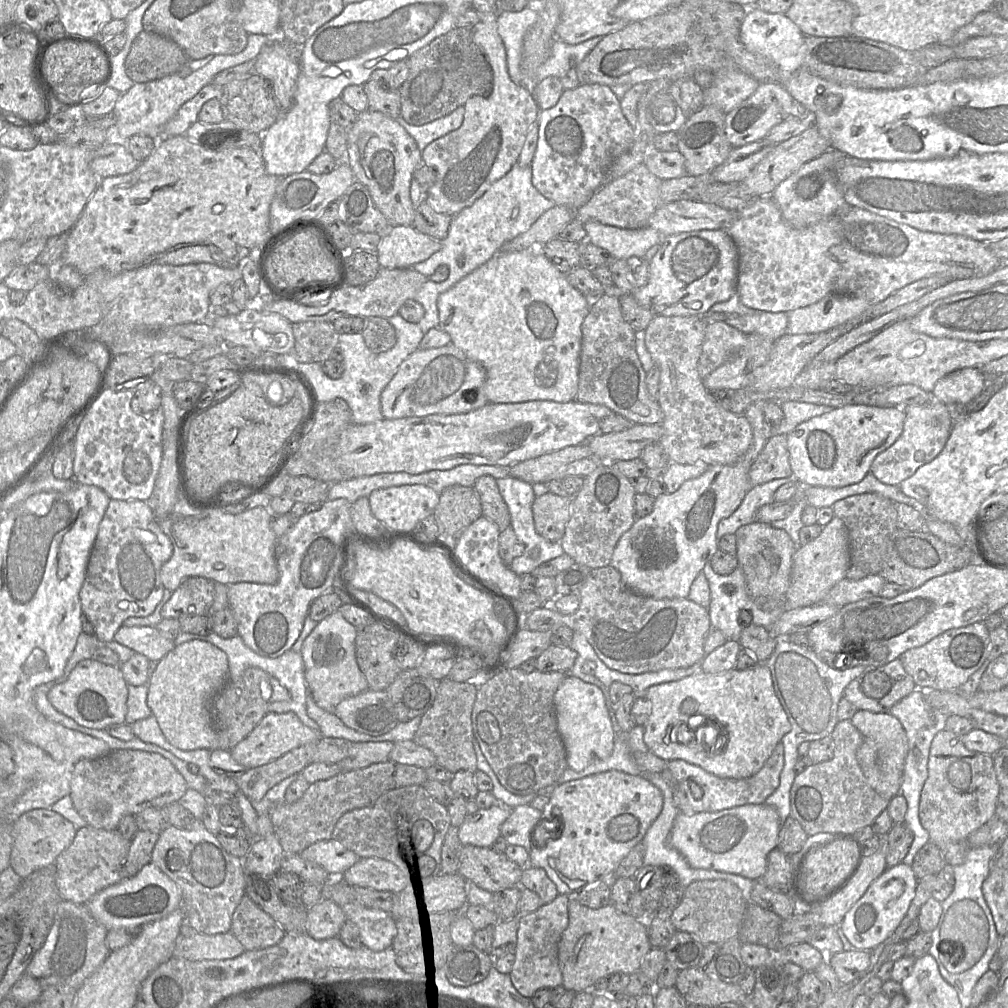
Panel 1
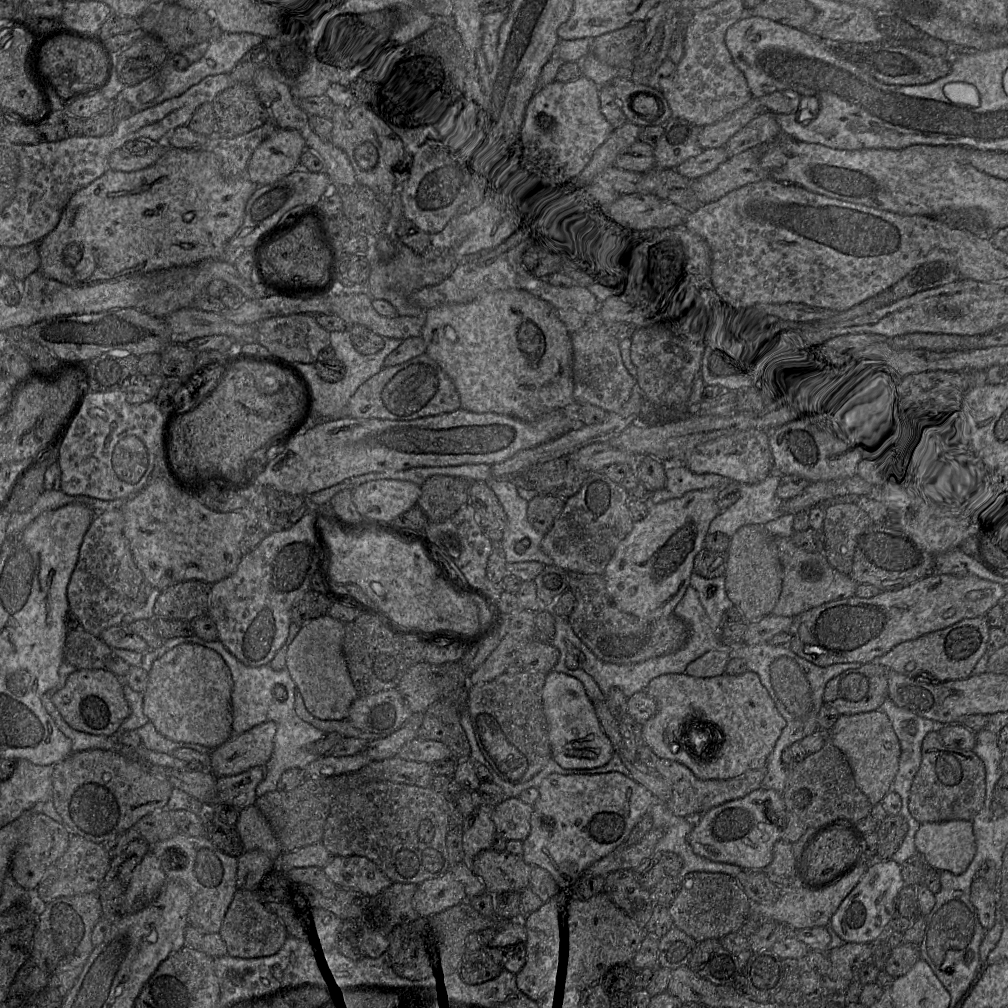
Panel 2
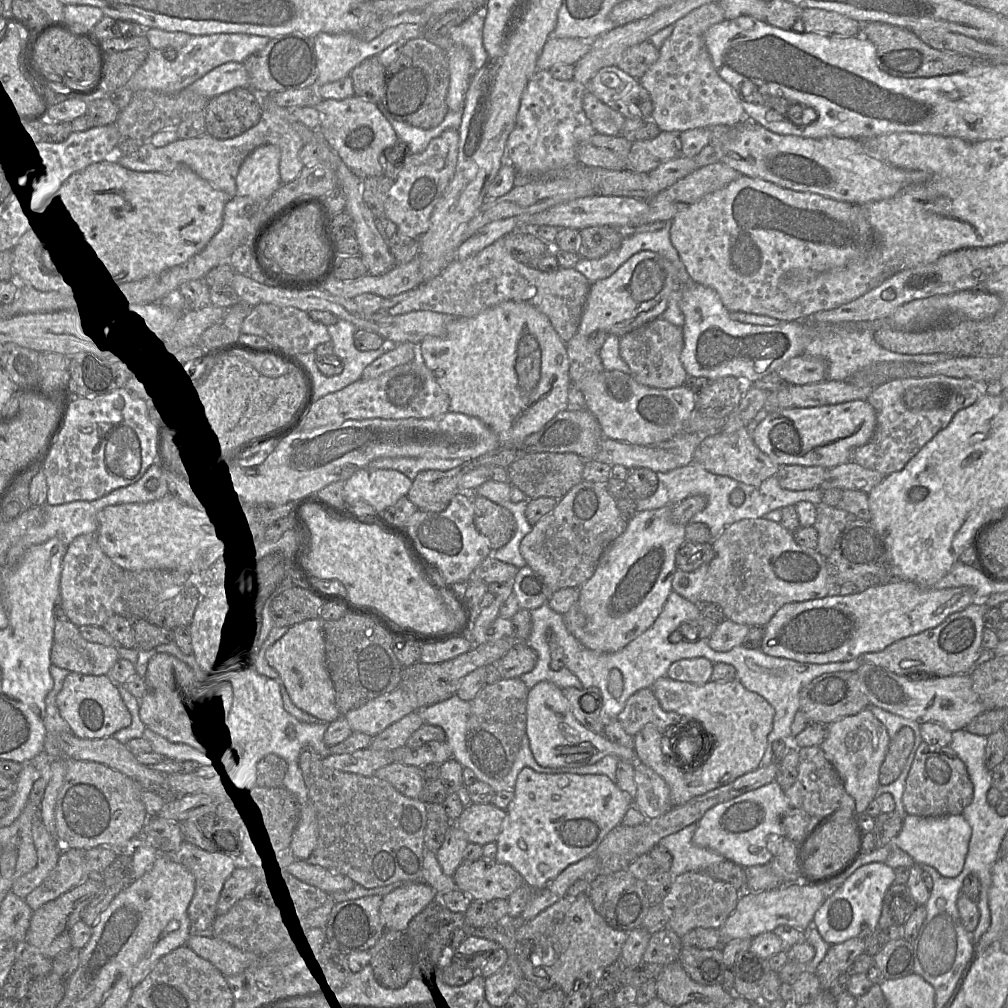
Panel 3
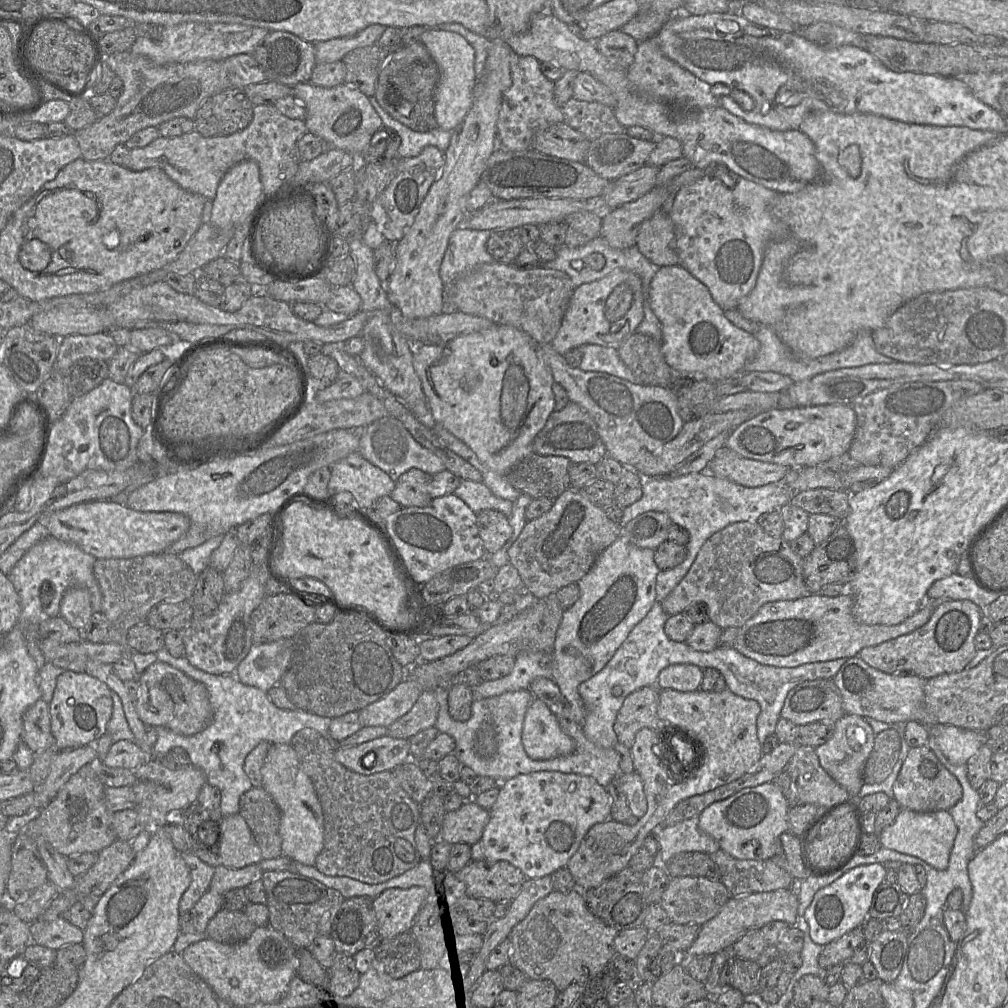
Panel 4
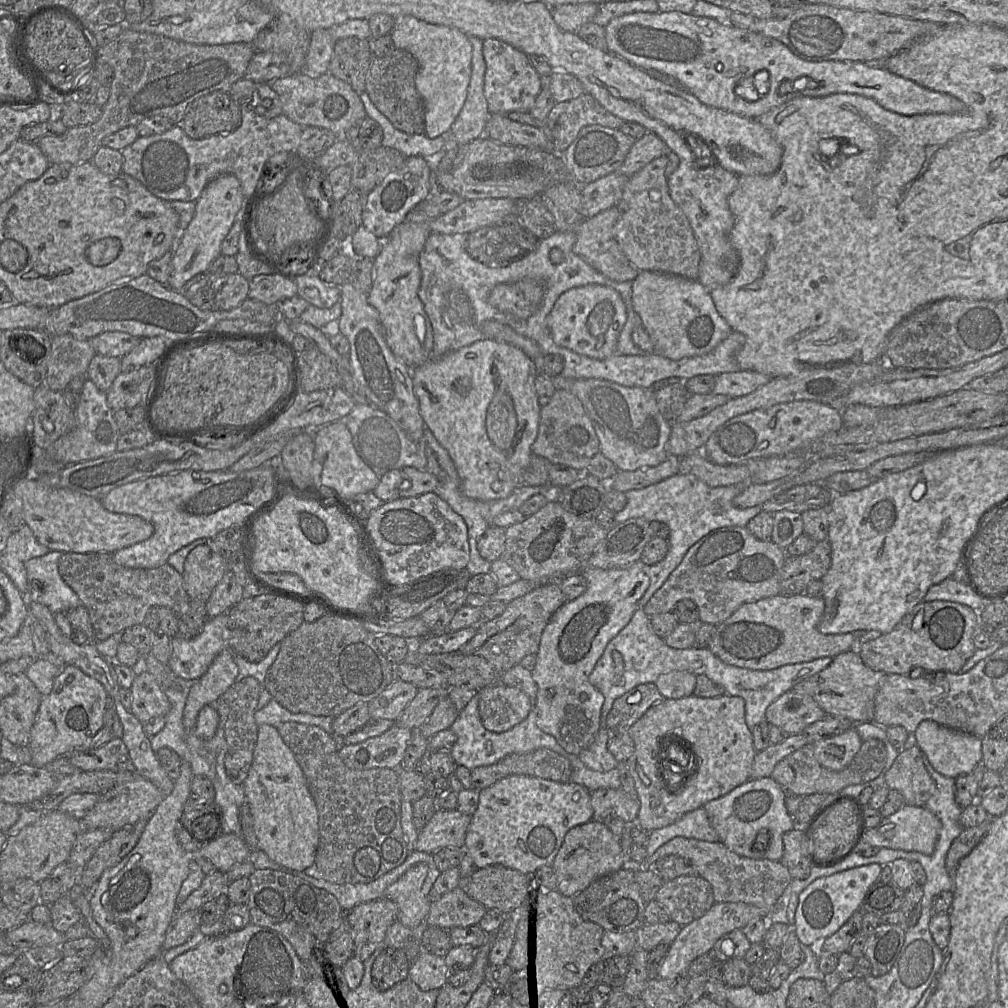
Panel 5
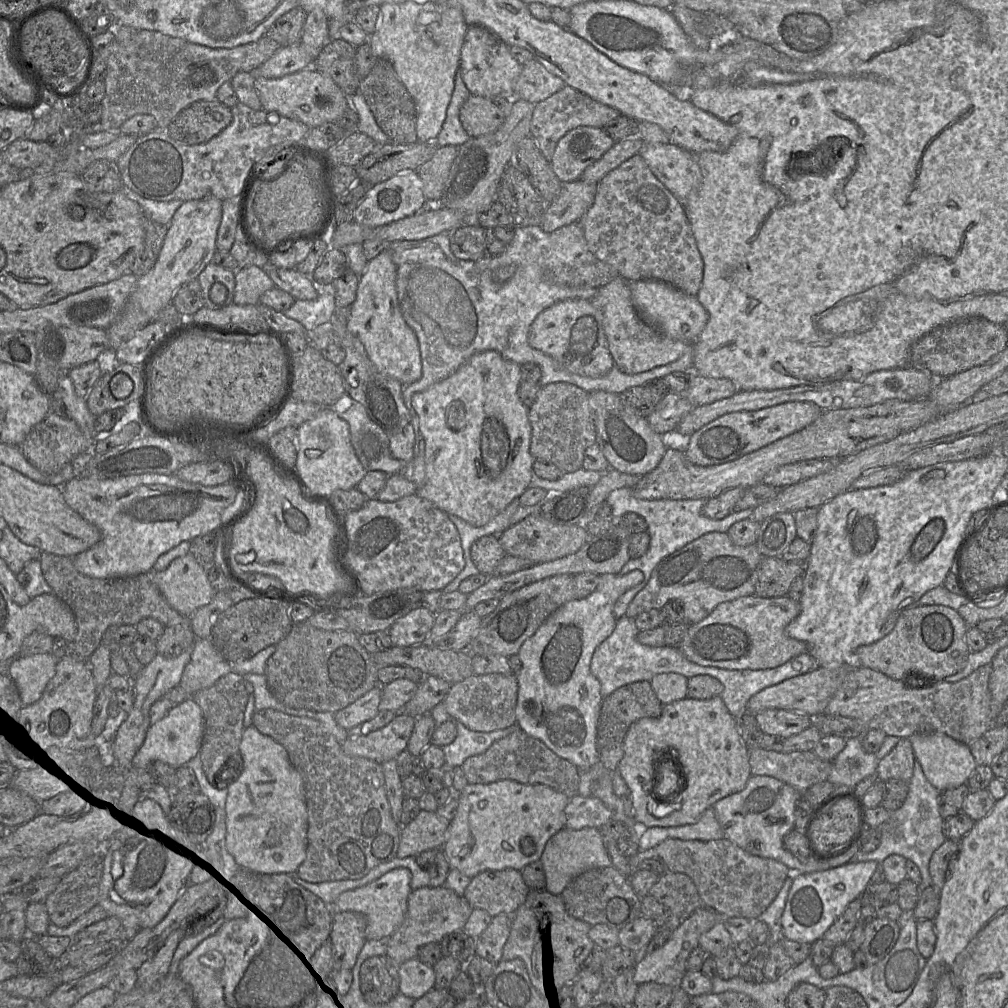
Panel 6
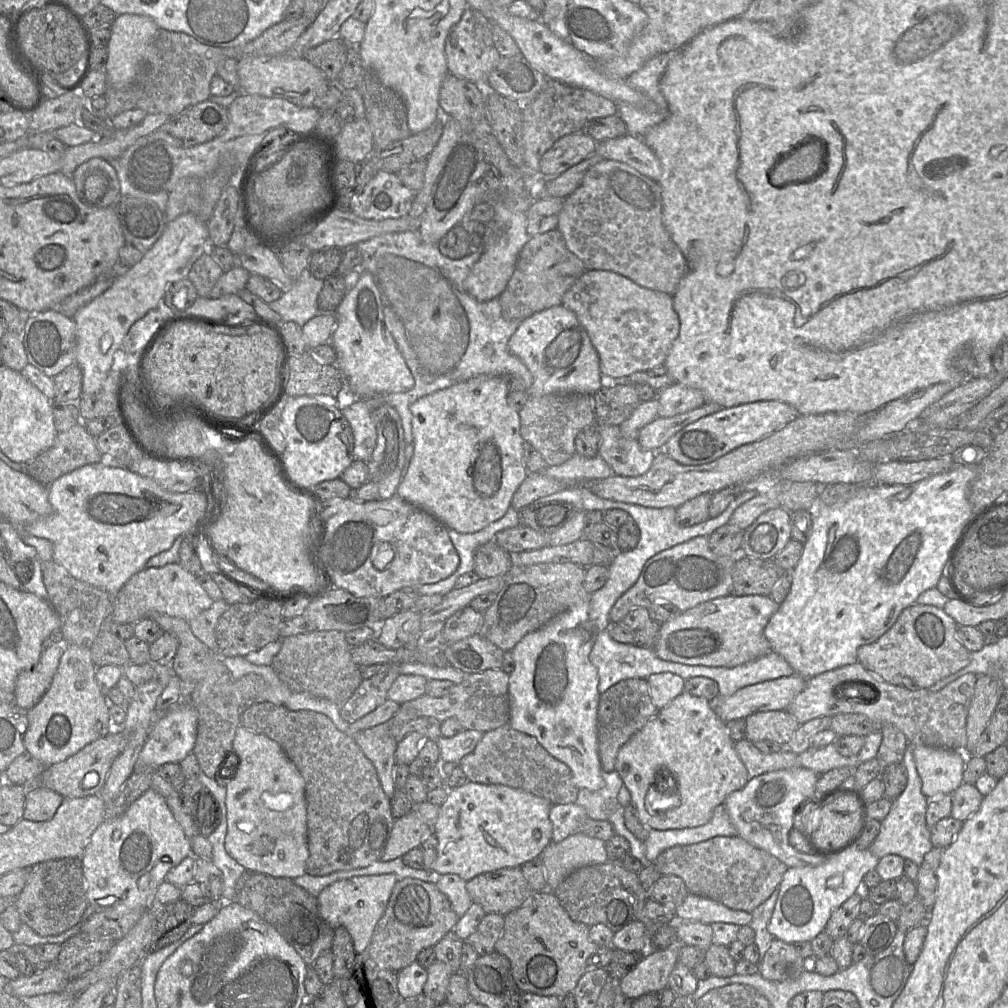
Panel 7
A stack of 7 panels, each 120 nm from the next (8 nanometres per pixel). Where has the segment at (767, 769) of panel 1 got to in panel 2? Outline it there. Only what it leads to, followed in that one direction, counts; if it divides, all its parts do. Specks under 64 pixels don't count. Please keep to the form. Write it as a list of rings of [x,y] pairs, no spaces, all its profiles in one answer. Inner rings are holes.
[[[659,759],[655,772],[671,785],[672,793],[666,801],[667,808],[677,816],[695,819],[714,807],[743,798],[759,789],[766,774],[766,764],[765,767],[750,770],[738,777],[724,780],[699,779],[685,765],[668,759]]]

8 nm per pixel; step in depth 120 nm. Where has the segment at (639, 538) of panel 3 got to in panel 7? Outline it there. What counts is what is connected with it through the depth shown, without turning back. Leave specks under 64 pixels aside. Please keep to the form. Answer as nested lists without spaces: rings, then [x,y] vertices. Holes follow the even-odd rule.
[[[589,600],[567,610],[540,629],[523,637],[511,651],[514,670],[509,674],[508,694],[510,717],[508,725],[533,736],[549,754],[565,763],[579,788],[597,791],[604,786],[598,754],[597,710],[600,693],[596,668],[589,660],[599,633],[589,617]]]

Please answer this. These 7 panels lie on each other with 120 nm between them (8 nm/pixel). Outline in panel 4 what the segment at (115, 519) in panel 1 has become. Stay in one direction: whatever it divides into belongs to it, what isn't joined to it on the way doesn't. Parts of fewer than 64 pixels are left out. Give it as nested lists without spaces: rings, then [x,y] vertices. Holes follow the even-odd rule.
[[[68,588],[60,602],[59,615],[73,628],[80,630],[90,621],[94,611],[87,588]]]

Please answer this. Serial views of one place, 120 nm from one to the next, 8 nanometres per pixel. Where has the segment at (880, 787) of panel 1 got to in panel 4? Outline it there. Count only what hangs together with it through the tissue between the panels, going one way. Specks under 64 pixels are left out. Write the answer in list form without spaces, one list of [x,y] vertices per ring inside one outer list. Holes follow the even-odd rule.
[[[845,714],[842,718],[834,723],[834,730],[832,737],[824,744],[815,748],[815,753],[819,759],[821,767],[850,795],[850,806],[859,809],[859,804],[856,800],[859,799],[861,787],[864,785],[863,770],[865,763],[873,749],[875,733],[871,726],[858,715]]]

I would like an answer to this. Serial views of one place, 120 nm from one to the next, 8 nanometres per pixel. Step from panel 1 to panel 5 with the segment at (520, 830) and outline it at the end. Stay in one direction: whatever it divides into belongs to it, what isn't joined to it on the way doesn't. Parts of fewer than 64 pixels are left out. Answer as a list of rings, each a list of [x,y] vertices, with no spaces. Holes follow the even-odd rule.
[[[438,809],[419,831],[414,850],[433,854],[443,848],[464,849],[471,815],[458,810]]]

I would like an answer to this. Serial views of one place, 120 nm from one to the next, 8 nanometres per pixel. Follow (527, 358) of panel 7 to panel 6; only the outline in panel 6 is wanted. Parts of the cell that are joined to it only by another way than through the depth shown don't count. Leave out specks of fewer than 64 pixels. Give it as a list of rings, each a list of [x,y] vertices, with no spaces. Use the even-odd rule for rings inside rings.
[[[589,299],[559,301],[540,312],[530,326],[528,343],[573,374],[600,377],[614,365],[604,333],[603,314]]]

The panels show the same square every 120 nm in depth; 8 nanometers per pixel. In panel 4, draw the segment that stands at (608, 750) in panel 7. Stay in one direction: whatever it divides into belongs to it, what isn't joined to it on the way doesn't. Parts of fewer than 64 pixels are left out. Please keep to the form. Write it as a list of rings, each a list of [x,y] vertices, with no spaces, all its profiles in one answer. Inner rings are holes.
[[[656,686],[642,687],[625,698],[613,725],[619,743],[630,749],[642,728],[655,730],[658,735],[674,729],[658,717],[658,702],[659,689]]]

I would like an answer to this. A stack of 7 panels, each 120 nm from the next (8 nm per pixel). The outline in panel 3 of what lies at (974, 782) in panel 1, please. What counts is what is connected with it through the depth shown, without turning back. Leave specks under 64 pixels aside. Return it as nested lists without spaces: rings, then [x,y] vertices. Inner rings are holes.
[[[922,741],[909,770],[902,802],[907,814],[921,817],[961,815],[973,800],[973,783],[965,763],[949,746],[931,746]]]

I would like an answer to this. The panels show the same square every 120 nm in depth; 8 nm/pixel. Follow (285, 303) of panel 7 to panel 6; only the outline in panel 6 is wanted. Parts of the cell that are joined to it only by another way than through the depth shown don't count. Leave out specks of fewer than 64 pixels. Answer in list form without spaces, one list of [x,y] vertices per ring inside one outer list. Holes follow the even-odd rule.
[[[314,282],[314,285],[319,292],[316,299],[296,299],[288,310],[282,312],[286,317],[300,322],[307,332],[323,323],[332,321],[336,311],[332,284],[324,285]]]

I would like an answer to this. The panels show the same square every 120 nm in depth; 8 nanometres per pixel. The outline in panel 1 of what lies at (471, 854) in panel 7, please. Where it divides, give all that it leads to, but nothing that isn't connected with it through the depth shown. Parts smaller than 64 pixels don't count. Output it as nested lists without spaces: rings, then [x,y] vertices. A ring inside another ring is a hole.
[[[610,770],[558,784],[542,810],[542,819],[551,820],[560,830],[559,838],[530,849],[529,865],[542,868],[555,883],[559,894],[574,896],[585,887],[610,881],[620,862],[645,837],[663,807],[661,791],[645,775],[634,776]]]

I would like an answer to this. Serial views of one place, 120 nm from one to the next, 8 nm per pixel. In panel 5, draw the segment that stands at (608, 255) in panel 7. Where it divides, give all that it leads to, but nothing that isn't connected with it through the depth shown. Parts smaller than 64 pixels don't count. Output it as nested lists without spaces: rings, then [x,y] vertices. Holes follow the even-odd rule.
[[[661,156],[629,177],[621,199],[616,205],[620,215],[614,233],[625,256],[640,271],[662,272],[698,280],[700,251],[689,221],[672,200],[668,187],[668,176],[676,169],[679,161],[677,156],[674,160]]]

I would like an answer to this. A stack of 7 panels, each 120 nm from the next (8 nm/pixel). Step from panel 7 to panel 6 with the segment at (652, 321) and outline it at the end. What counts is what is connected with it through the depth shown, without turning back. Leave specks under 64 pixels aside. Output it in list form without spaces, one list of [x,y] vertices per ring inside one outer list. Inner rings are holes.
[[[621,277],[597,288],[596,294],[589,300],[603,314],[603,328],[608,350],[614,366],[623,373],[638,374],[669,364],[692,347],[690,343],[665,337],[644,322],[632,304],[629,283]]]

